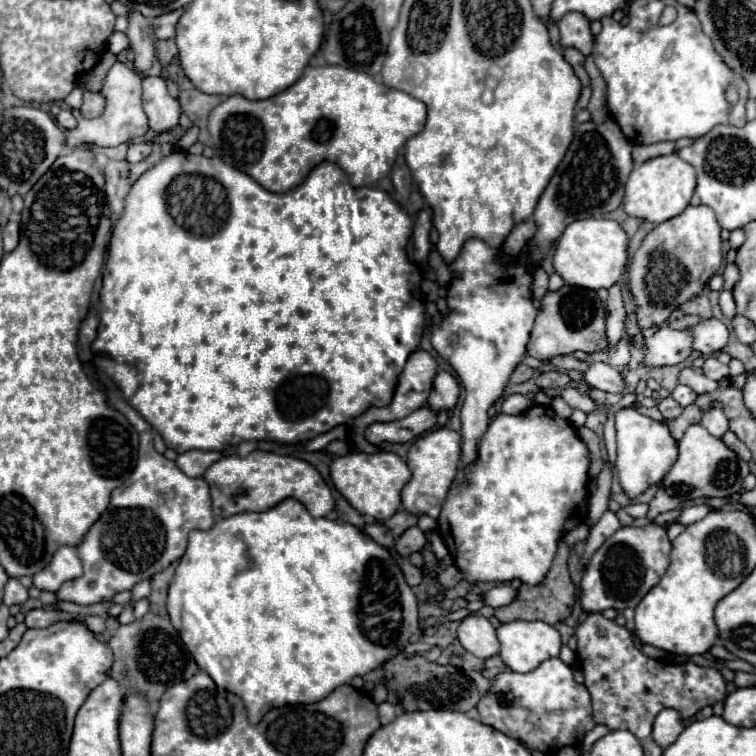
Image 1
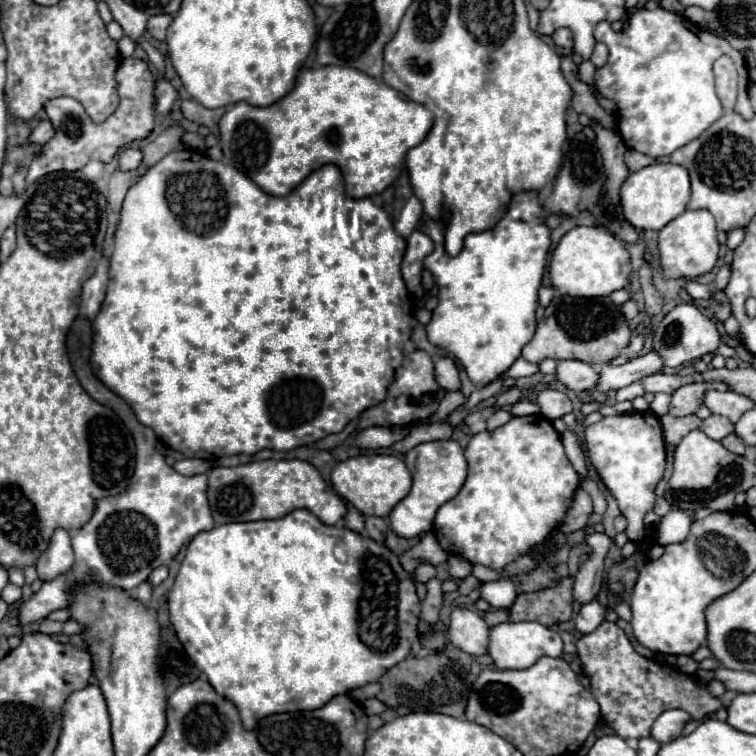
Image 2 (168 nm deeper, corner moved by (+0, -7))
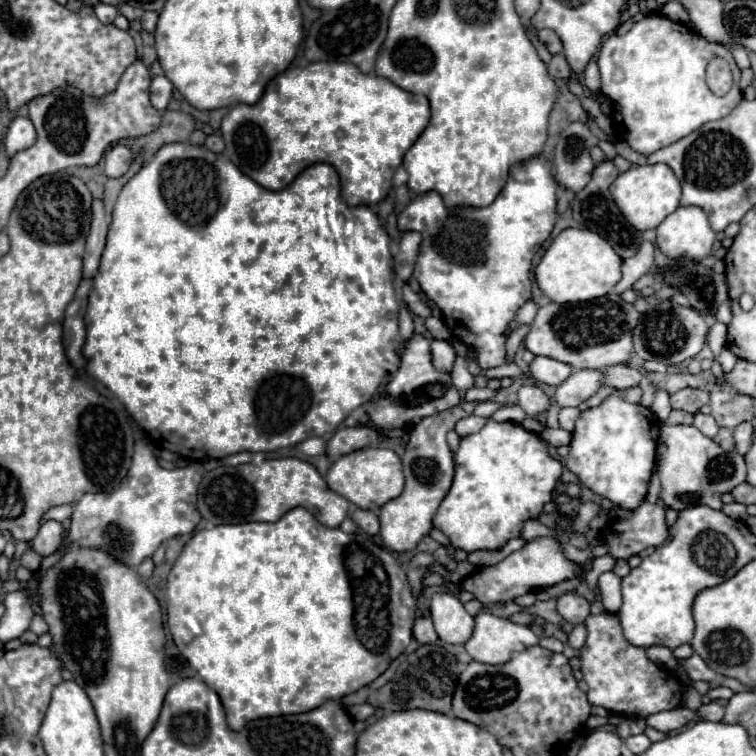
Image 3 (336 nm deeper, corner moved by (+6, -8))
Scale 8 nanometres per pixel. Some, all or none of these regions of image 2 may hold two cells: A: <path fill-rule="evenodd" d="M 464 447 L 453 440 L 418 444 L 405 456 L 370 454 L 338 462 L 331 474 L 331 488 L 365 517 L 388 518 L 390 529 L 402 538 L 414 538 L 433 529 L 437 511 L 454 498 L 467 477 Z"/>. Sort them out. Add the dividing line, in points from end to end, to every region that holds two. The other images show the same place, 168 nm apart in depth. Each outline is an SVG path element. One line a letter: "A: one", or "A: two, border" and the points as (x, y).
A: two, border (403, 456), (412, 482), (409, 492), (389, 512), (388, 517)

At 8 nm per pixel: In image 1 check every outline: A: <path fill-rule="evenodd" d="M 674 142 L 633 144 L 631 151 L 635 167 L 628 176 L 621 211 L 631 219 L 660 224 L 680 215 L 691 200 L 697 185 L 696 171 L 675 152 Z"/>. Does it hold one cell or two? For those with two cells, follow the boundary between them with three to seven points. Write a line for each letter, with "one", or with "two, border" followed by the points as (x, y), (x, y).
A: two, border (674, 152), (654, 156), (635, 165)

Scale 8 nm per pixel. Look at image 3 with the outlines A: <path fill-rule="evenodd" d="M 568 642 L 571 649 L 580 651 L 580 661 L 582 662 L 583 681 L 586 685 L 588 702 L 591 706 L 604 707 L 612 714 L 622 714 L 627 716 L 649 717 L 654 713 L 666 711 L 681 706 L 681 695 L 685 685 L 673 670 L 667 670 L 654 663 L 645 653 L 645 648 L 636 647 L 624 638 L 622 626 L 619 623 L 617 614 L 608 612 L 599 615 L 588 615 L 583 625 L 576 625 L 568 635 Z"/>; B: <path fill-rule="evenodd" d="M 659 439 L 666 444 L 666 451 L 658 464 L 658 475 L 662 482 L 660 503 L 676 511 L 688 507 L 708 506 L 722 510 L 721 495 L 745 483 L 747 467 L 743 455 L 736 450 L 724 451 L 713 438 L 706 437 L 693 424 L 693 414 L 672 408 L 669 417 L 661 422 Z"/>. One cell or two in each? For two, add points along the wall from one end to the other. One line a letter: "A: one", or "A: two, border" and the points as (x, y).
A: two, border (583, 624), (586, 629), (584, 645), (578, 650)
B: two, border (665, 422), (672, 425), (692, 424)

